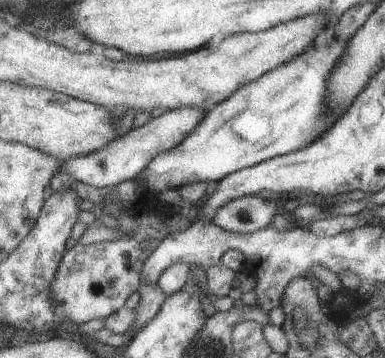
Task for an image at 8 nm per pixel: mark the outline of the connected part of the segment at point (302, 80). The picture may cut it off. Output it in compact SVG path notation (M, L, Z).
M334 38L333 40L330 42L330 44L328 44L327 46L312 46L312 48L310 48L310 50L306 50L306 52L302 52L298 55L296 55L295 57L293 57L293 59L291 61L288 61L287 63L278 65L277 67L274 67L272 70L269 70L268 72L265 72L264 74L261 74L255 81L252 81L251 83L246 83L245 85L242 85L239 89L236 89L231 95L229 95L228 98L225 98L223 101L220 101L218 104L213 105L208 112L206 112L206 114L201 118L201 121L194 127L194 130L186 137L184 138L184 140L182 140L182 142L180 142L180 144L177 144L176 146L173 146L170 150L167 150L166 152L160 153L160 154L156 154L155 157L151 158L151 161L148 162L148 164L145 166L144 170L140 171L136 178L139 177L140 181L144 182L144 186L146 186L146 190L141 191L140 189L137 189L137 184L136 184L136 190L137 193L148 193L148 192L162 192L162 190L166 190L167 188L176 188L181 190L183 193L186 193L192 186L194 186L196 183L198 182L208 182L209 180L212 180L212 182L218 182L221 178L224 178L226 175L232 174L234 171L249 167L249 166L254 166L255 164L258 164L259 162L268 160L269 158L272 157L277 157L277 156L282 156L283 154L289 153L290 151L293 150L298 150L301 148L304 148L306 145L310 144L310 142L312 142L314 139L318 138L318 136L320 136L322 133L325 132L325 130L331 126L332 122L334 122L333 115L329 114L329 109L326 108L326 99L327 97L325 96L325 86L327 84L327 78L328 78L328 73L331 73L332 67L335 65L336 61L339 61L340 57L343 57L343 52L344 52L344 47L347 45L347 42L345 41L344 43L342 43L341 41L336 41Z

